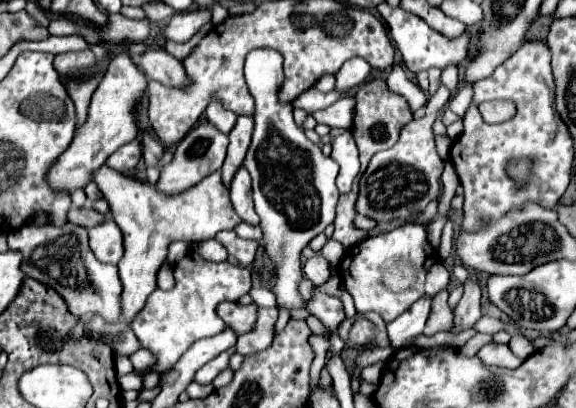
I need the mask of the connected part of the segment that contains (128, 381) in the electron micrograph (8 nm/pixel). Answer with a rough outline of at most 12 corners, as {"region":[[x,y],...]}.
{"region":[[133,371],[131,377],[119,377],[123,389],[141,391],[139,377],[147,371]]}

